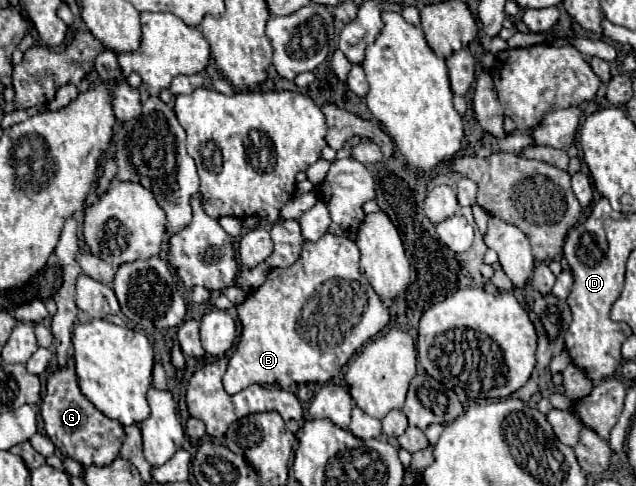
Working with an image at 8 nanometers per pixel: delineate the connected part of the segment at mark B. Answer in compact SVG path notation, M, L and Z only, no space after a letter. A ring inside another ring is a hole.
M326 232L318 242L304 242L300 258L290 268L270 270L264 284L236 306L242 332L224 374L224 390L228 394L236 394L252 384L288 390L292 384L324 384L332 380L342 366L390 322L388 308L384 308L378 294L370 288L370 284L366 284L366 278L358 270L358 260L360 252L356 242Z

